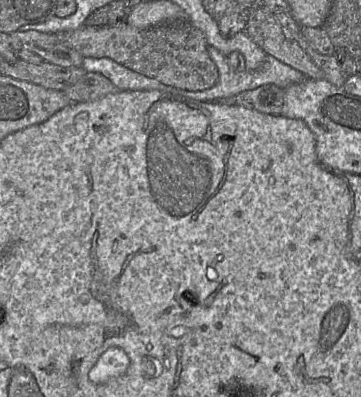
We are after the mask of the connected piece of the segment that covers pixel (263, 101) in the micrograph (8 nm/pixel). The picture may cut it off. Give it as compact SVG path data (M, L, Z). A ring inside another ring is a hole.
M265 84L252 90L243 91L228 98L217 99L227 105L238 105L270 115L281 115L285 89L274 84Z

